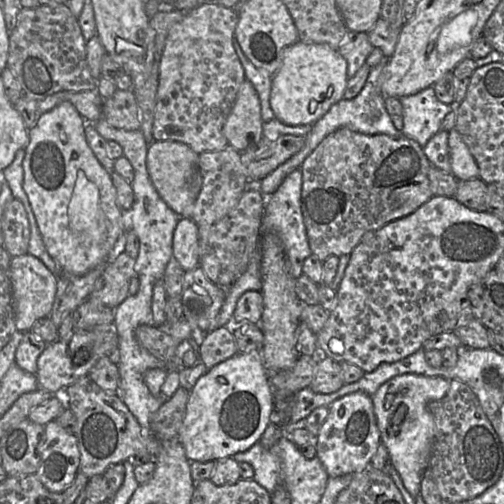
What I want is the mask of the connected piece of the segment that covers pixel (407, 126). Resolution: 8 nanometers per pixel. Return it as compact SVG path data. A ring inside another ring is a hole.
M427 87L420 92L399 98L403 107L404 127L401 133L418 142L423 148L427 142L441 130L442 121L455 104L445 104L436 97L434 87Z

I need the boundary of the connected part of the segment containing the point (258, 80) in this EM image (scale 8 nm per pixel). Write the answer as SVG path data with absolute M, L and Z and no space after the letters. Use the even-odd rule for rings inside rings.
M233 35L232 40L234 49L241 61L246 78L254 85L261 104L261 118L263 122L268 122L275 118L270 105L270 94L272 87L272 75L265 69L255 66L244 54L237 37Z

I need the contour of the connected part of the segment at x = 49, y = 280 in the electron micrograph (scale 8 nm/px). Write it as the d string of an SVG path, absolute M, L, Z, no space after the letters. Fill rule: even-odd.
M25 254L12 257L10 280L16 330L31 331L38 319L50 314L57 290L57 273L52 273L37 257Z

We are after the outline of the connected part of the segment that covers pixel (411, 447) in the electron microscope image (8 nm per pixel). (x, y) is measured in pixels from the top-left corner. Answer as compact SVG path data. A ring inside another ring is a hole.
M406 373L383 383L371 396L381 443L387 448L392 466L399 473L405 488L416 497L420 495L421 480L428 465L435 425L428 404L443 398L450 387L446 378Z

